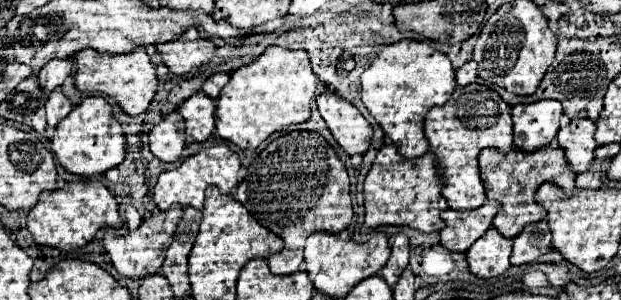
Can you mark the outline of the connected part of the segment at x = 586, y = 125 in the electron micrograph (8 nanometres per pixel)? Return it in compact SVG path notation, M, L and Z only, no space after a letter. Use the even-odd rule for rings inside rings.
M574 119L568 127L560 129L556 135L558 147L564 149L566 161L574 173L584 173L594 161L594 123L590 119Z

